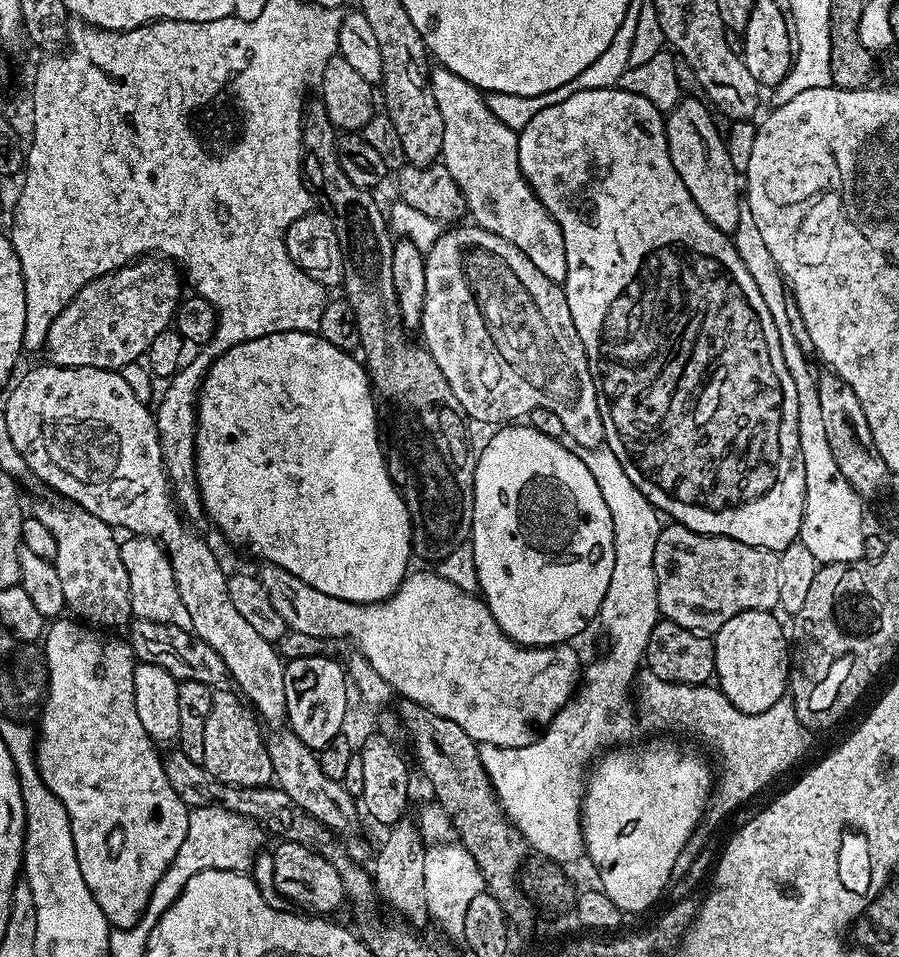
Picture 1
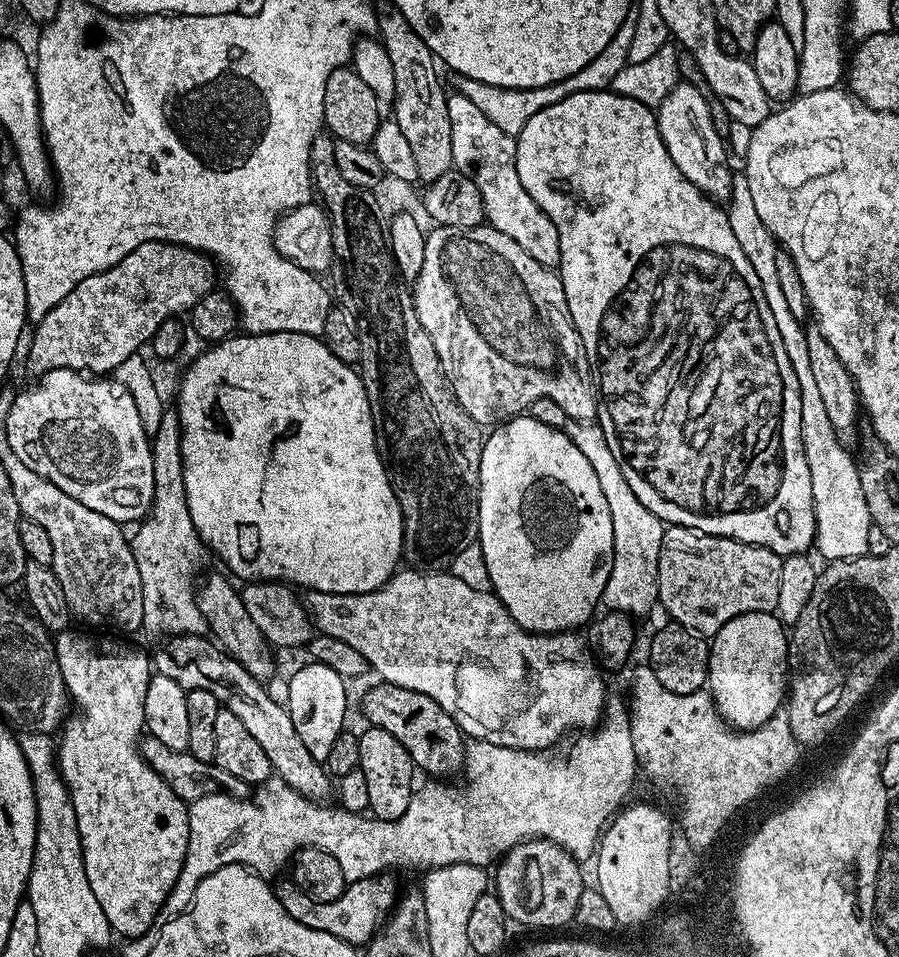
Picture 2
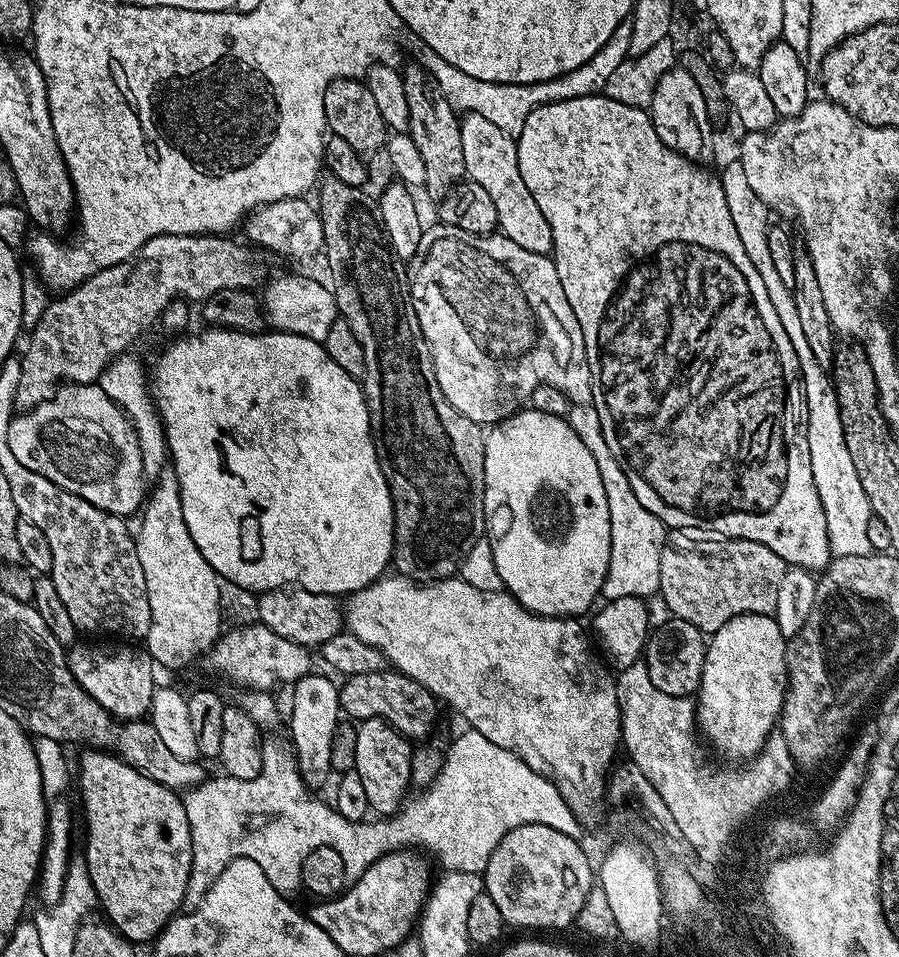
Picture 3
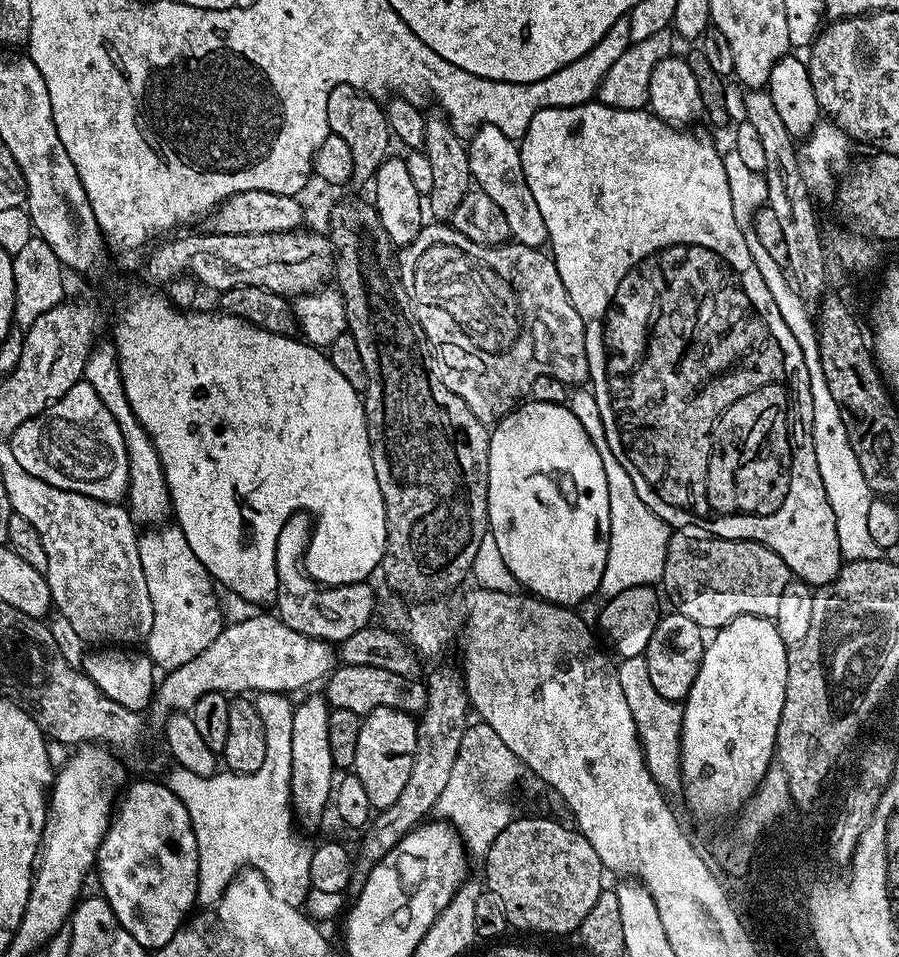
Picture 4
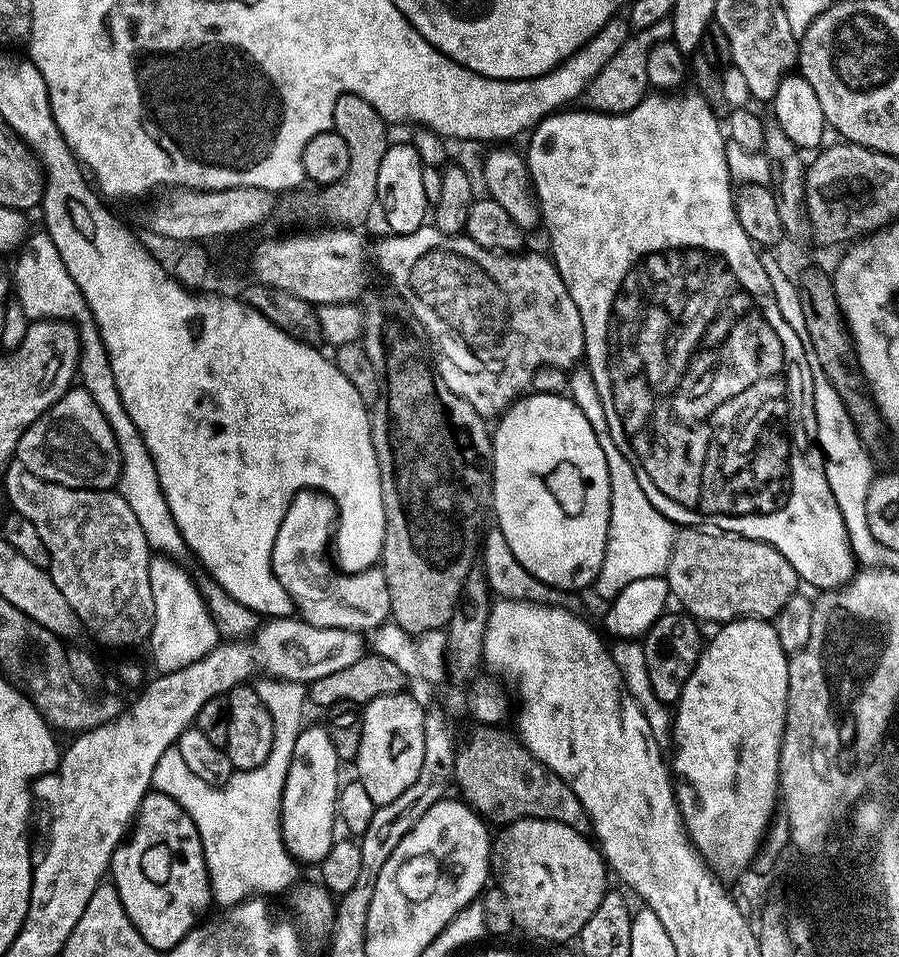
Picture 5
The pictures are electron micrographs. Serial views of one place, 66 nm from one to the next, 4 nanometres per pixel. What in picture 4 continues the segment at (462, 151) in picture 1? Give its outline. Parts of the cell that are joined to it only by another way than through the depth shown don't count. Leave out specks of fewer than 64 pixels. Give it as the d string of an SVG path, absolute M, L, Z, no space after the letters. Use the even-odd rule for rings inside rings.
M481 124L471 133L466 147L475 187L488 194L495 205L506 214L511 239L517 244L543 249L548 244L546 222L542 222L538 202L534 202L534 194L530 194L530 186L526 186L526 174L522 174L522 158L517 141L502 134L498 126Z

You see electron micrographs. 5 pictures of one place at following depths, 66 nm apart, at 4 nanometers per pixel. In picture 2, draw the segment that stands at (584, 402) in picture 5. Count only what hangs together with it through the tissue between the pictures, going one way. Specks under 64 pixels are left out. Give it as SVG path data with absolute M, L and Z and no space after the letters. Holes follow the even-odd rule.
M572 422L566 431L574 446L578 446L578 450L586 454L590 466L594 466L594 474L598 474L598 482L602 486L602 494L606 494L606 502L610 505L610 518L614 522L614 566L606 582L603 607L614 612L627 613L632 618L644 616L652 607L657 607L660 598L658 554L666 525L649 508L642 506L642 502L638 502L634 490L630 490L630 482L622 478L622 470L618 462L614 462L610 446L606 446L606 438L599 423Z

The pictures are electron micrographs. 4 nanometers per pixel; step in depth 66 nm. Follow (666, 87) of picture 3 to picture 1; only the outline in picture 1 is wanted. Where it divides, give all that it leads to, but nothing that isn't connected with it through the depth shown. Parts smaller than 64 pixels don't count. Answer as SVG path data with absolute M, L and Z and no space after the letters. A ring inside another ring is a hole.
M694 96L683 97L680 103L667 113L667 150L683 185L690 191L690 196L707 220L716 229L732 234L736 231L738 214L742 207L742 186L741 183L740 186L738 184L740 173L732 166L725 139L719 134L710 116L709 107L696 99L698 98Z

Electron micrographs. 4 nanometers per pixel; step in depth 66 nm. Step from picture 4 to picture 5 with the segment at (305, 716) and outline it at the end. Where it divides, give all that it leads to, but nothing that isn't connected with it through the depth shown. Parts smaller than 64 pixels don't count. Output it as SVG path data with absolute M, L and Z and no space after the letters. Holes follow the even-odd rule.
M305 727L294 742L294 758L286 774L286 786L280 807L280 829L286 850L301 865L319 865L330 854L338 836L332 831L338 828L336 799L340 793L337 783L338 768L342 761L334 754L327 727Z

